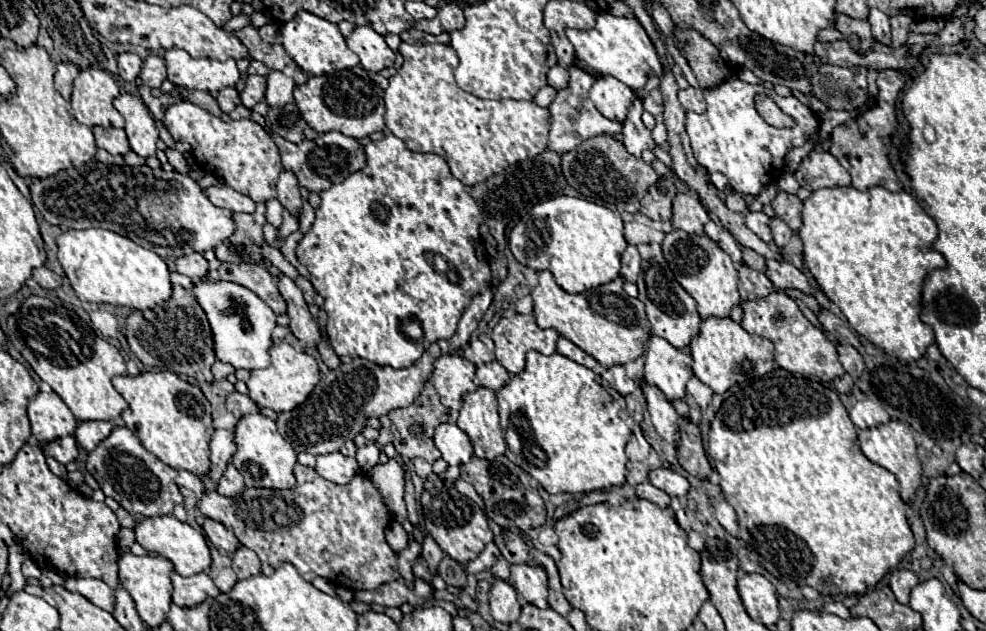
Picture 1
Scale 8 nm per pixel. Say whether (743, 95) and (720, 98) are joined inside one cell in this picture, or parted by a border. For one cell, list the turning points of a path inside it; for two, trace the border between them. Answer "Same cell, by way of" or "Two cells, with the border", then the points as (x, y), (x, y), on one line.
Same cell, by way of (731, 96)

